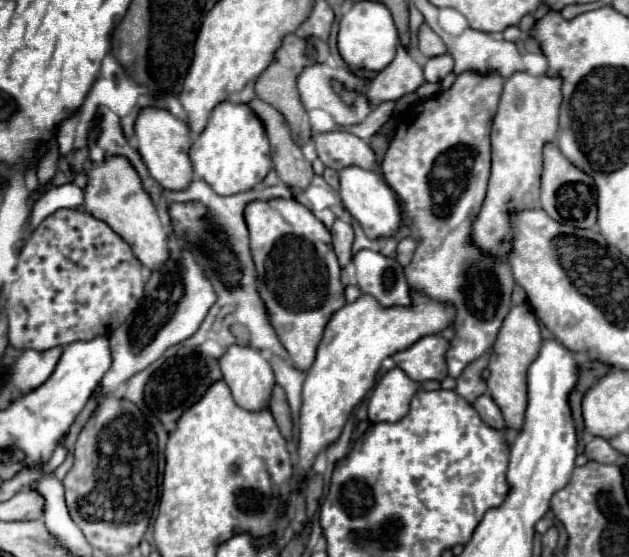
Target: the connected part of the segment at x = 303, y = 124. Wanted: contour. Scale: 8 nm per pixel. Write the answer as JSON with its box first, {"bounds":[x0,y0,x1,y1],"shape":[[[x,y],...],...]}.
{"bounds":[256,33,316,147],"shape":[[[290,33],[290,35],[284,37],[282,47],[276,51],[276,57],[270,63],[270,67],[256,79],[256,95],[262,101],[276,107],[284,115],[286,123],[292,129],[292,139],[300,147],[306,145],[312,139],[312,131],[310,131],[310,123],[308,123],[308,113],[306,113],[306,109],[304,109],[304,105],[302,105],[302,101],[298,97],[296,79],[298,79],[298,73],[302,73],[302,69],[306,65],[312,65],[314,61],[316,61],[316,51],[312,49],[312,45],[304,37],[300,37],[298,33]]]}

